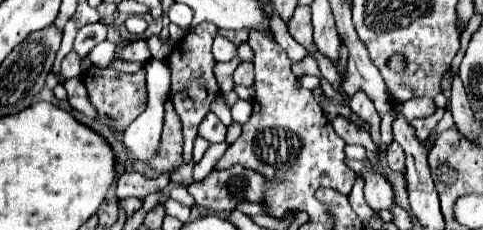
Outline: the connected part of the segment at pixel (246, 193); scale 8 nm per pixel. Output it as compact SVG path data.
M236 165L226 171L212 171L206 179L190 183L188 193L206 211L230 213L240 201L260 203L264 199L264 185L262 175Z

